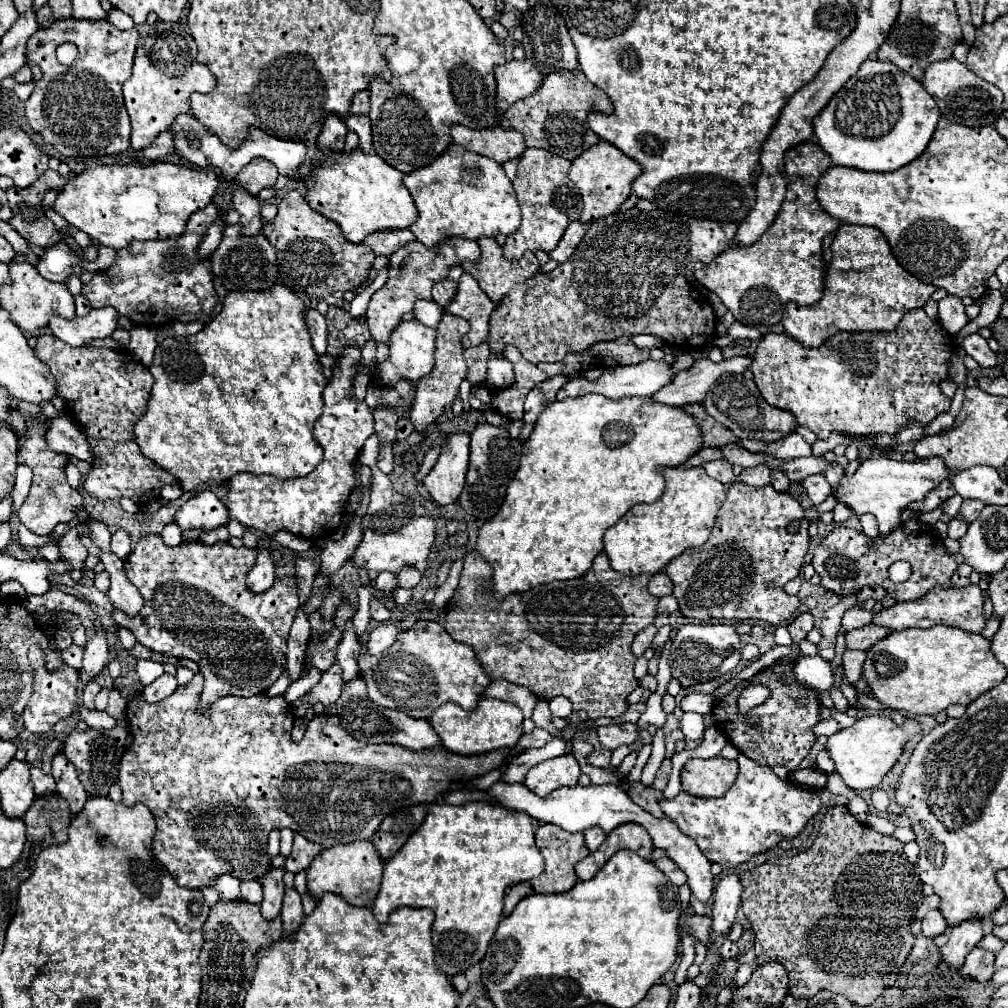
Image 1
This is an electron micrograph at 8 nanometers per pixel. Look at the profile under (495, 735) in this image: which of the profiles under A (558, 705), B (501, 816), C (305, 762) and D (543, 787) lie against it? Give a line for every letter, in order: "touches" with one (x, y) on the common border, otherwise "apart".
A: apart
B: apart
C: touches (475, 753)
D: apart

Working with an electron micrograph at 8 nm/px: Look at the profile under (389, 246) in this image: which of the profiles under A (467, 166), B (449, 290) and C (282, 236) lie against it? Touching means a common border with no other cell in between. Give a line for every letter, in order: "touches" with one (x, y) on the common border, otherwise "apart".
A: touches (412, 233)
B: apart
C: touches (370, 249)

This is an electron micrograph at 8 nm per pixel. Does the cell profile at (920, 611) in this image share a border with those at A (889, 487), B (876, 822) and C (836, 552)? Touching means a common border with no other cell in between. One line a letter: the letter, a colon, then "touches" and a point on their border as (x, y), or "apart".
A: apart
B: apart
C: touches (925, 595)

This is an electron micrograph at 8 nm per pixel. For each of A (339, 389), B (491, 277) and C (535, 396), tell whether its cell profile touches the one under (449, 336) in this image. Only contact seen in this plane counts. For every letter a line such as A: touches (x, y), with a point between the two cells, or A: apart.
A: apart
B: apart
C: apart

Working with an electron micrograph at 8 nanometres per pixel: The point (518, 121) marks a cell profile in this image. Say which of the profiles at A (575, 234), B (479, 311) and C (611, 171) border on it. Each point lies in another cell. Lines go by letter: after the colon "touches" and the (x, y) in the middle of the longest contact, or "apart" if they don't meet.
A: apart
B: apart
C: touches (586, 150)

